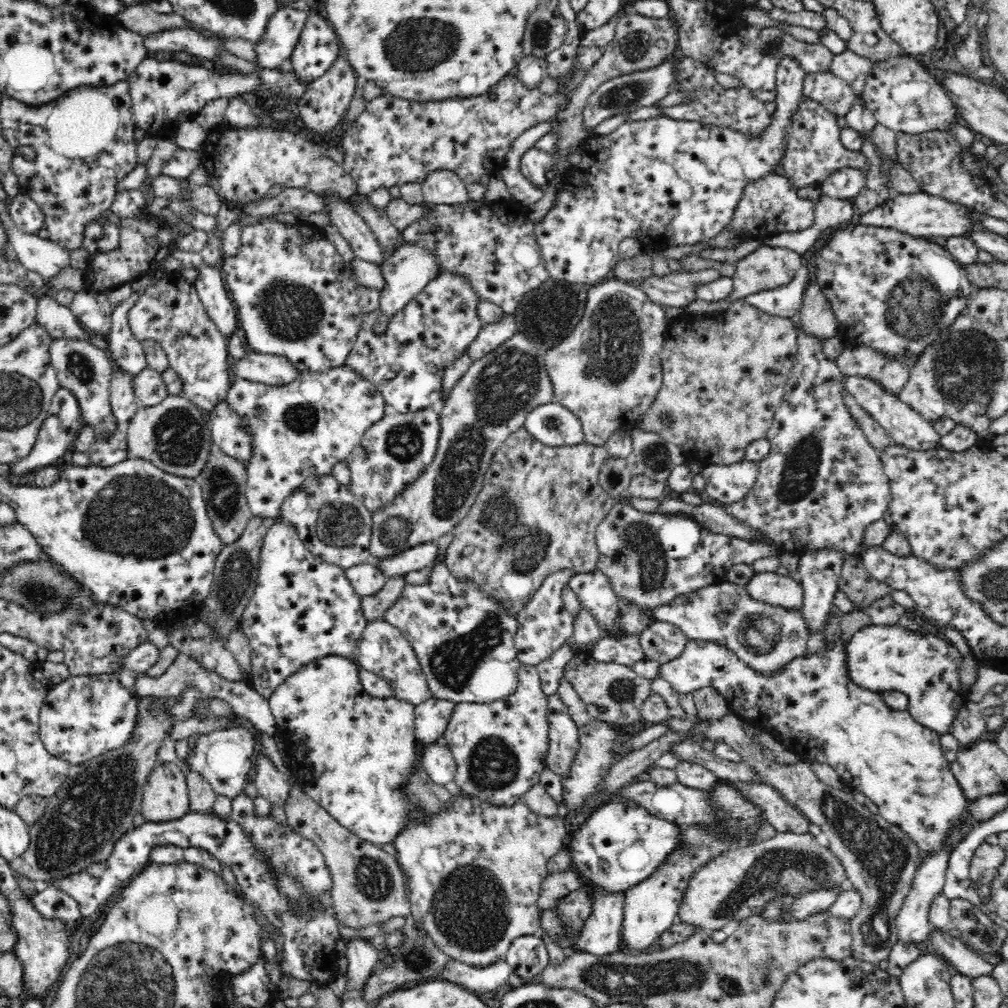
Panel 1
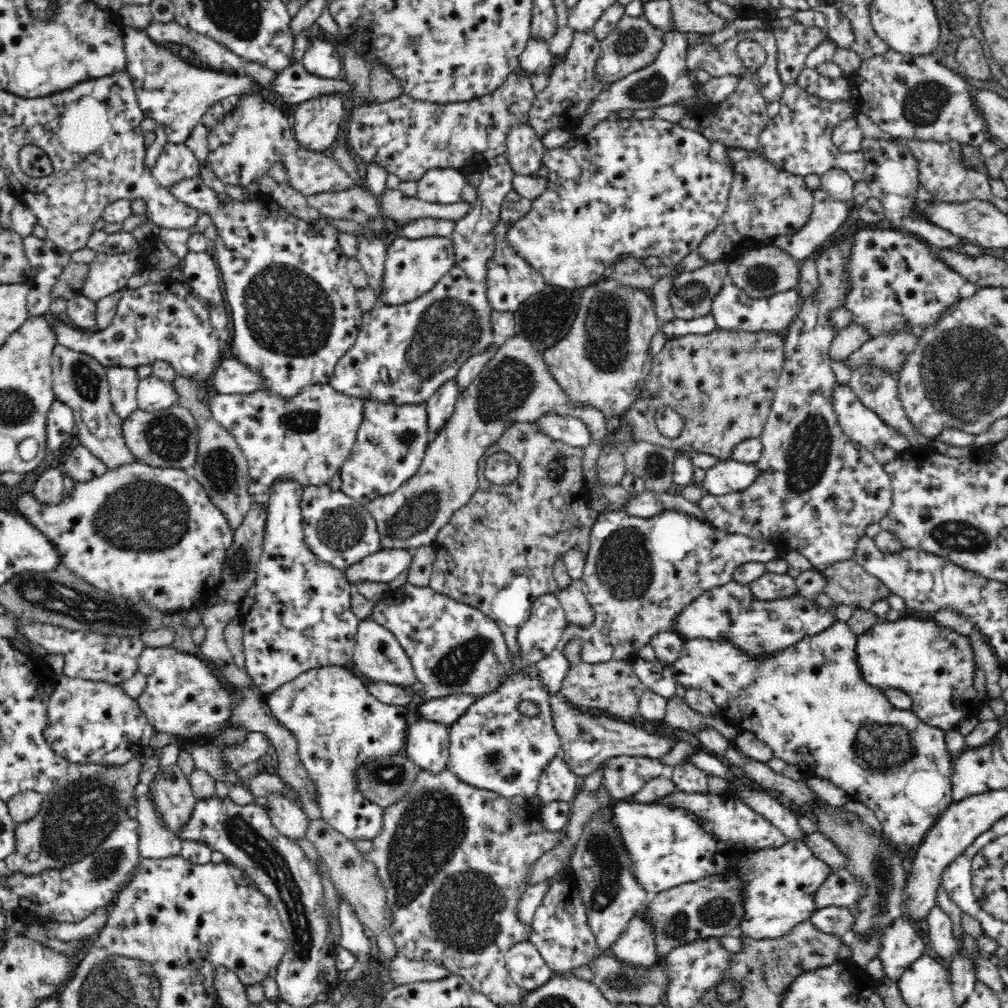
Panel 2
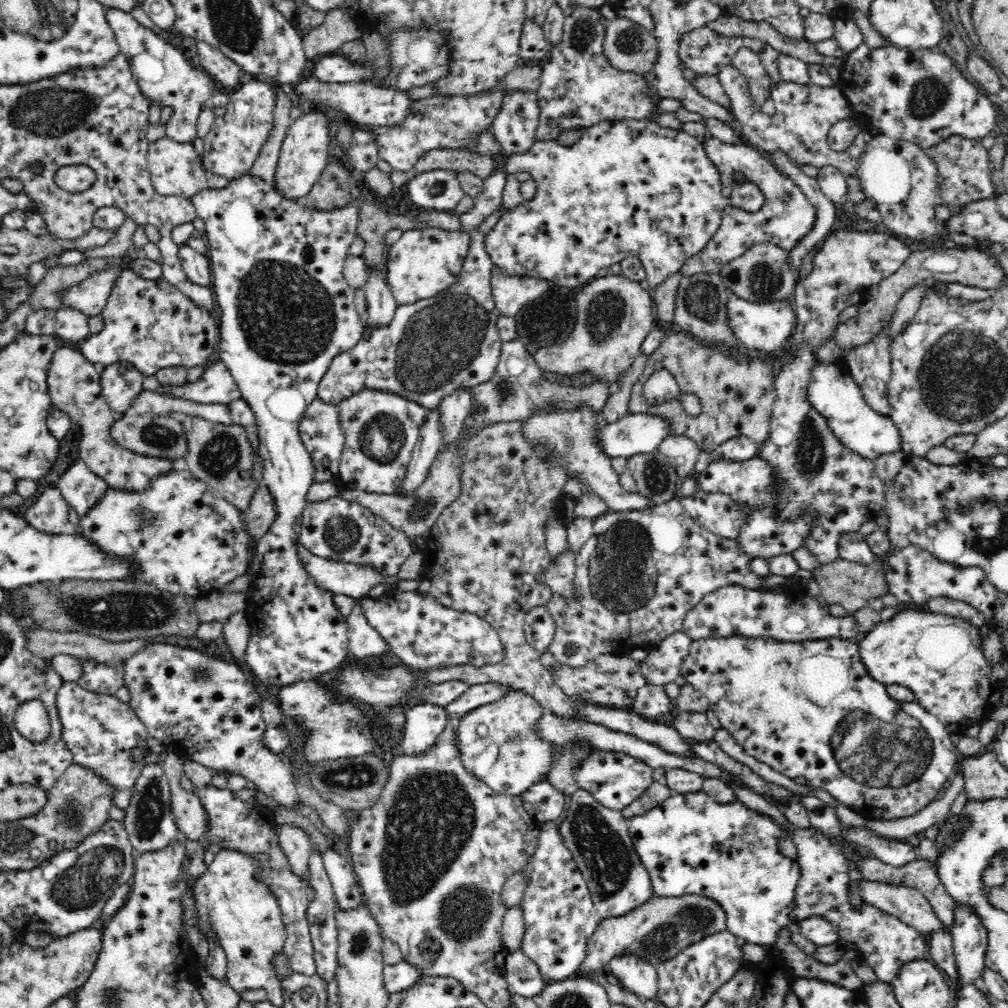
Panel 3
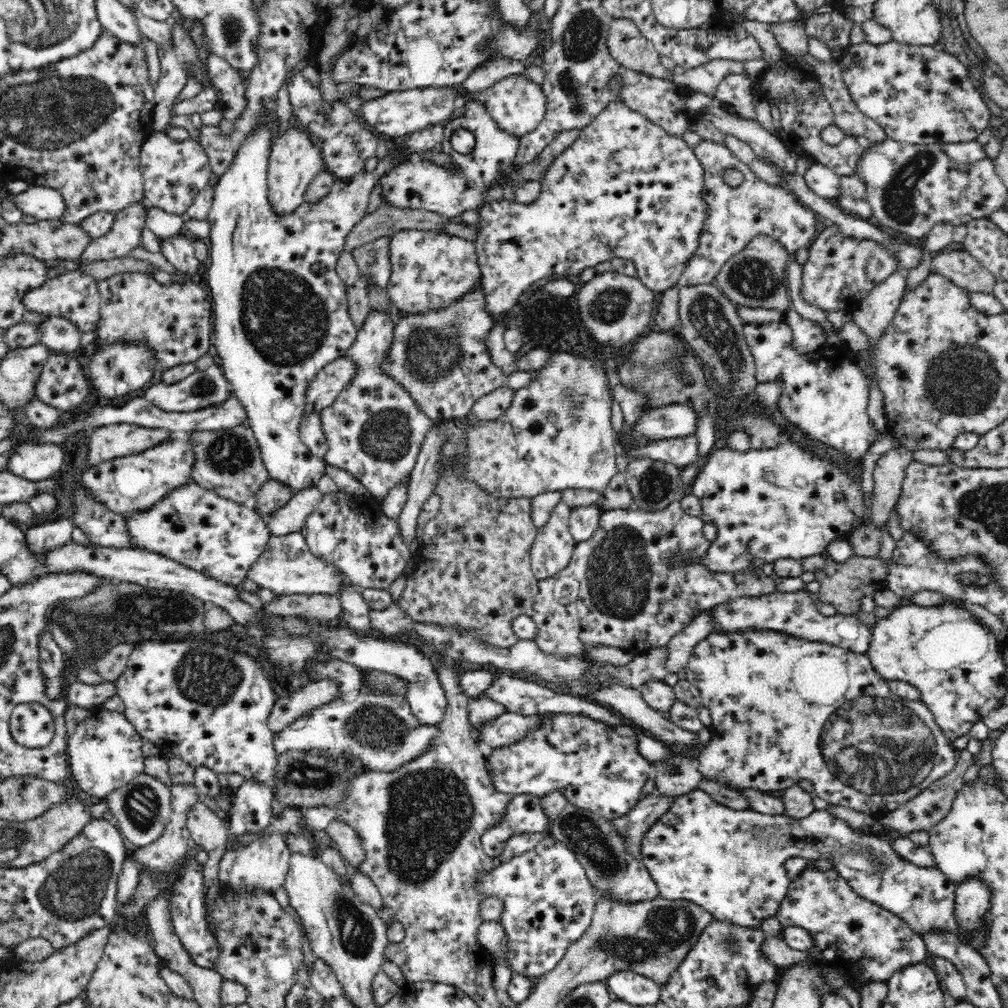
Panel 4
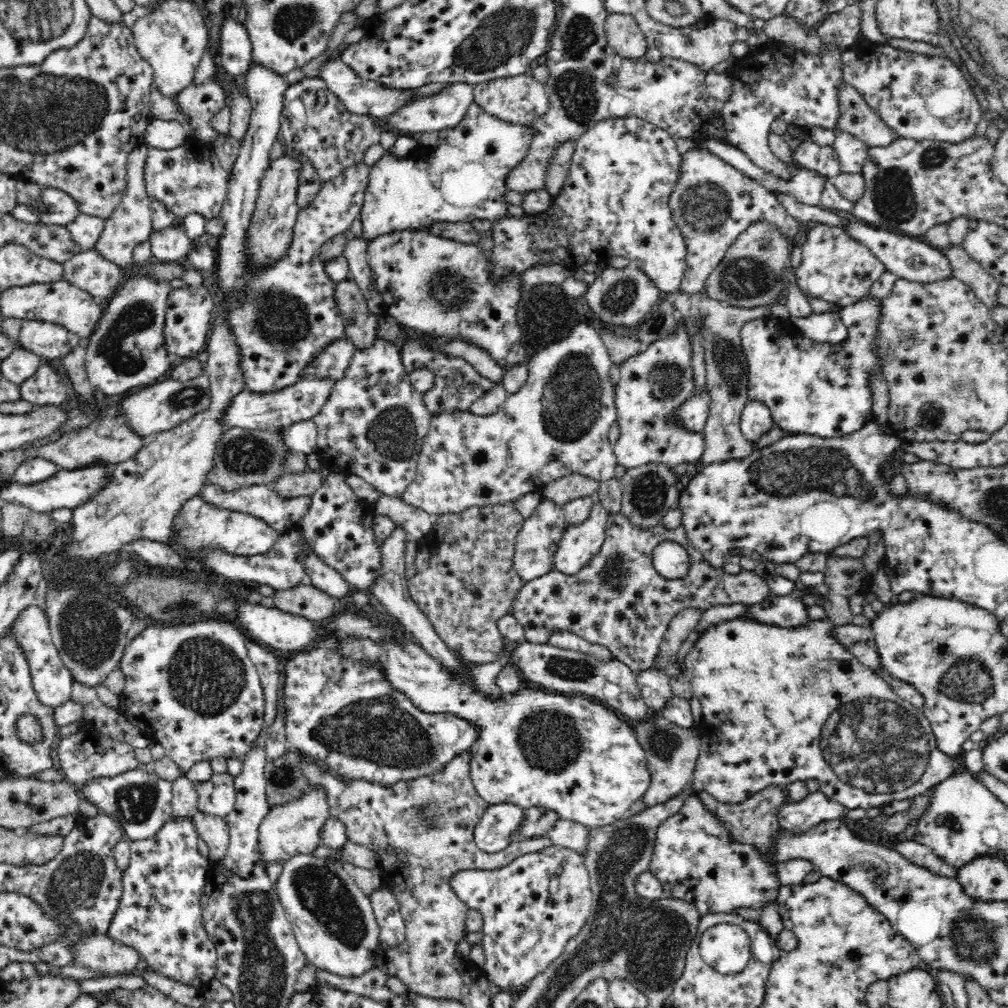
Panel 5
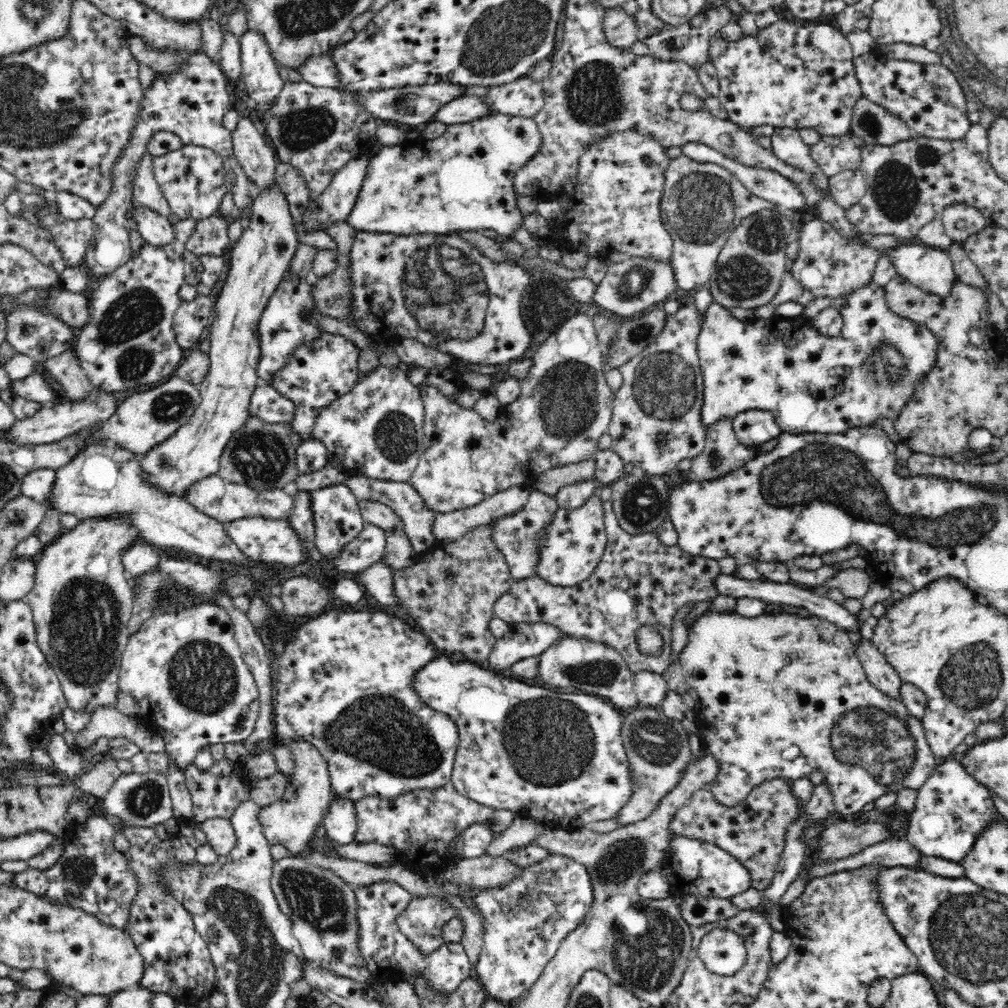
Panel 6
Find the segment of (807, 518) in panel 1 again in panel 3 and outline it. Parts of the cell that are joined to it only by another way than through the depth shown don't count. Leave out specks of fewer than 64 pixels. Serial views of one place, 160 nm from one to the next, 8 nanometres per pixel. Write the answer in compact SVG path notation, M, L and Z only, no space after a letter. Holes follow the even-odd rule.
M838 229L828 235L816 252L813 268L807 276L800 278L796 283L794 297L796 297L797 325L790 340L790 347L797 348L797 355L792 362L786 362L778 374L775 382L776 400L774 401L768 440L763 442L759 449L759 457L767 460L775 472L777 484L781 486L783 495L777 500L780 517L798 517L805 509L814 509L818 513L815 520L817 525L811 530L805 540L805 547L816 556L821 564L834 562L838 558L838 538L846 532L859 532L866 520L875 520L882 509L885 509L884 481L875 474L873 459L861 457L846 448L832 431L826 426L826 419L812 409L808 403L808 386L811 371L817 362L814 350L833 338L835 328L839 325L838 315L846 308L863 305L866 296L875 289L884 279L895 274L904 262L911 256L912 249L901 240L883 232L876 231L850 231ZM699 489L688 496L679 496L679 502L706 530L720 537L734 539L744 522L745 512L732 497L722 493Z

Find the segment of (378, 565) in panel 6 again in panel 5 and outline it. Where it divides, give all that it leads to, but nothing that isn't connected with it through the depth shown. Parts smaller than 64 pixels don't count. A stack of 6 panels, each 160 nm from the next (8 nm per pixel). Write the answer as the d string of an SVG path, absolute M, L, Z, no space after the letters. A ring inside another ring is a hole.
M395 527L392 534L385 538L380 550L380 564L378 564L380 568L378 568L376 580L372 582L372 586L370 586L368 592L378 606L384 606L394 618L397 618L400 624L404 626L406 632L410 632L416 638L417 644L426 650L428 654L432 655L432 658L435 658L447 670L458 670L460 666L463 666L462 660L440 639L428 617L420 610L415 600L409 595L407 585L409 571L407 571L404 562L406 540L408 540L408 535L402 527Z

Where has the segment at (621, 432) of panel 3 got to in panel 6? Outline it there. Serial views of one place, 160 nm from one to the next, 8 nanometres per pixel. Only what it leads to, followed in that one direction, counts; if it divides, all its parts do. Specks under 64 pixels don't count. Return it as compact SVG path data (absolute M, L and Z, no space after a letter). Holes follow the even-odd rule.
M870 280L860 289L855 289L849 294L842 294L840 297L816 297L813 302L804 305L804 312L796 317L772 316L761 319L752 317L746 322L742 322L730 315L721 305L713 303L705 310L705 321L703 322L699 337L697 338L697 351L699 352L699 364L703 373L703 405L701 410L702 422L706 425L714 424L722 419L732 420L738 413L745 410L769 410L776 419L782 433L802 434L802 433L822 433L838 434L847 430L862 427L878 426L880 419L890 419L892 421L900 414L900 411L915 397L917 386L930 376L930 370L936 366L938 358L939 342L932 334L932 331L921 322L914 323L908 318L902 318L894 314L888 307L883 288ZM826 308L834 308L841 312L843 316L843 327L837 336L824 336L813 326L813 318Z

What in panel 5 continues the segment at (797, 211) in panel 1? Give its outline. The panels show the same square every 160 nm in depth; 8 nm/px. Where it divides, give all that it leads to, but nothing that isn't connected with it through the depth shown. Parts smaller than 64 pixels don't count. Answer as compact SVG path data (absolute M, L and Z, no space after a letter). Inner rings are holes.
M694 148L681 154L681 157L678 178L668 200L672 221L679 228L686 245L680 292L704 293L708 277L723 261L731 243L759 220L768 220L788 238L798 234L802 223L796 222L776 194L770 193L758 181L746 177L706 150Z

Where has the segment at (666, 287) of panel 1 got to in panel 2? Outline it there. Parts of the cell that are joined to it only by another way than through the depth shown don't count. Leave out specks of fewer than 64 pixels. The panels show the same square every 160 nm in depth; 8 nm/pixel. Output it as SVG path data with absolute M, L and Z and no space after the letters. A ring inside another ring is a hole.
M722 262L677 274L670 292L675 318L694 320L711 314L714 298L725 285L726 276L729 276L727 264Z

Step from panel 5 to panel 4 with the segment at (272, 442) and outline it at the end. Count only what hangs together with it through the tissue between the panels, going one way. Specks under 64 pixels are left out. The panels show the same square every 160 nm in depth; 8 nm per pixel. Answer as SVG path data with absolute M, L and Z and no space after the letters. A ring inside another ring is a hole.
M249 426L189 433L195 450L191 478L201 487L240 505L252 504L257 490L271 479L262 460L260 445Z

